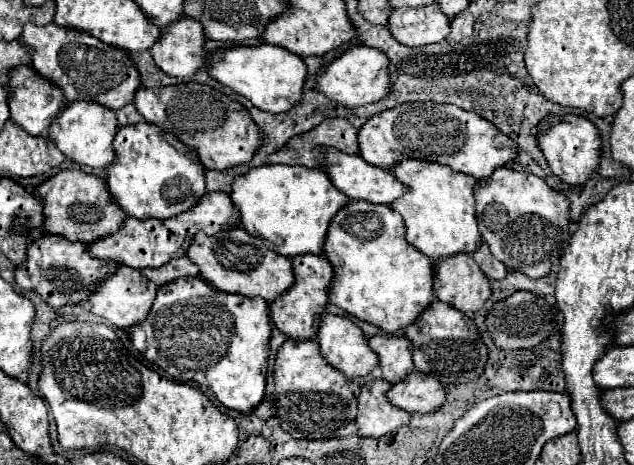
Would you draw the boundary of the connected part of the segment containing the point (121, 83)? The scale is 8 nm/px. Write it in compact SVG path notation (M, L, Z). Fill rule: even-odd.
M53 22L45 26L27 24L19 40L31 48L31 66L41 76L61 86L69 102L85 100L97 102L111 110L119 110L135 100L135 92L141 86L141 76L127 50L105 44L87 32L63 28Z

